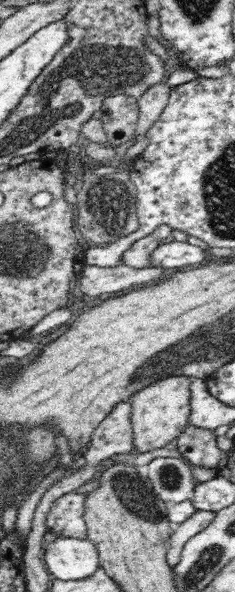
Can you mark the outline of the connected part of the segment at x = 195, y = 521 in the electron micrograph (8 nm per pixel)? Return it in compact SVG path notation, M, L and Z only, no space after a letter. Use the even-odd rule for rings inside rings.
M207 510L195 511L185 522L179 523L179 527L169 540L169 550L167 553L167 562L175 566L181 558L183 547L188 543L192 536L203 532L213 519L216 513Z

